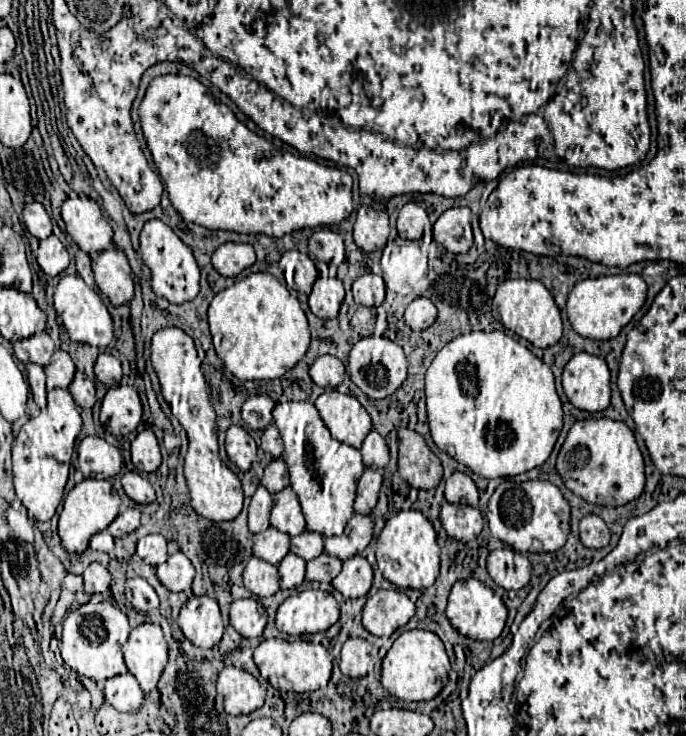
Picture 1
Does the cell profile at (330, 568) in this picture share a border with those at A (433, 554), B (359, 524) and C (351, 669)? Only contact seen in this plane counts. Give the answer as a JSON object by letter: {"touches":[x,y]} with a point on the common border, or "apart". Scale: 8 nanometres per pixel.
{"A":"apart","B":{"touches":[333,556]},"C":"apart"}

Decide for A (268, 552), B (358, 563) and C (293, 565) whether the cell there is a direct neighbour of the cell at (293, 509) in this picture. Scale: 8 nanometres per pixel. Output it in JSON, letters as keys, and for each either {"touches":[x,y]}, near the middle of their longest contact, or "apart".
{"A":{"touches":[281,530]},"B":"apart","C":"apart"}

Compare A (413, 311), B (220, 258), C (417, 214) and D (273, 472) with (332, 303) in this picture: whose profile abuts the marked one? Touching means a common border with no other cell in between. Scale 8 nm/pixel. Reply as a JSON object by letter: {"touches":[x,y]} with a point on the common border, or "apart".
{"A":"apart","B":"apart","C":"apart","D":"apart"}

